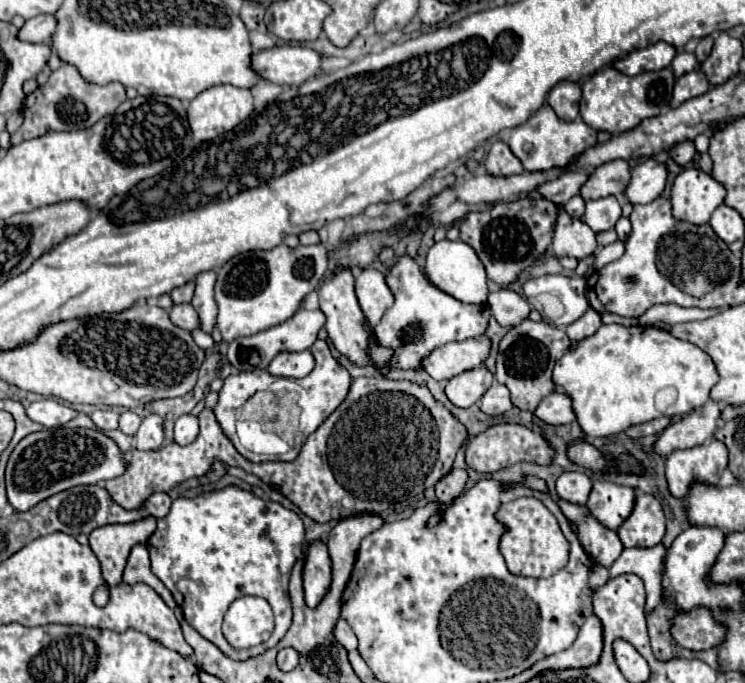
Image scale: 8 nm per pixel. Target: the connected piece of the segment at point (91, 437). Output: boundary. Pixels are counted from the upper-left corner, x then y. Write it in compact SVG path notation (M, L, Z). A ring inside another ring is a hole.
M55 428L25 436L7 462L7 496L15 510L25 512L41 500L69 490L73 486L89 486L125 472L125 458L117 444L99 430L85 428Z

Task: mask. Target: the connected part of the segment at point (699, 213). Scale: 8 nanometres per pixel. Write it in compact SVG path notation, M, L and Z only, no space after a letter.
M697 168L683 170L671 188L673 216L691 224L705 224L709 222L713 210L723 202L725 192L725 186L711 174Z

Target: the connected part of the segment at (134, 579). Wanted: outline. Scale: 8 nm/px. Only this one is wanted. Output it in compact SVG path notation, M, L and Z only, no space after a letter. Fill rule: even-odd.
M137 544L137 546L131 548L129 560L127 560L127 566L125 566L125 572L123 572L123 582L125 584L143 582L143 584L151 586L163 598L163 602L169 608L177 606L171 592L165 588L165 584L157 576L153 576L151 568L149 568L149 552L147 552L147 548L143 544Z

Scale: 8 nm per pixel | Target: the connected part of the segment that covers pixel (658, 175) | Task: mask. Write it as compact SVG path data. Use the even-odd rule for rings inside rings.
M649 158L631 170L631 182L627 186L627 198L631 204L649 204L663 190L667 182L667 166Z

